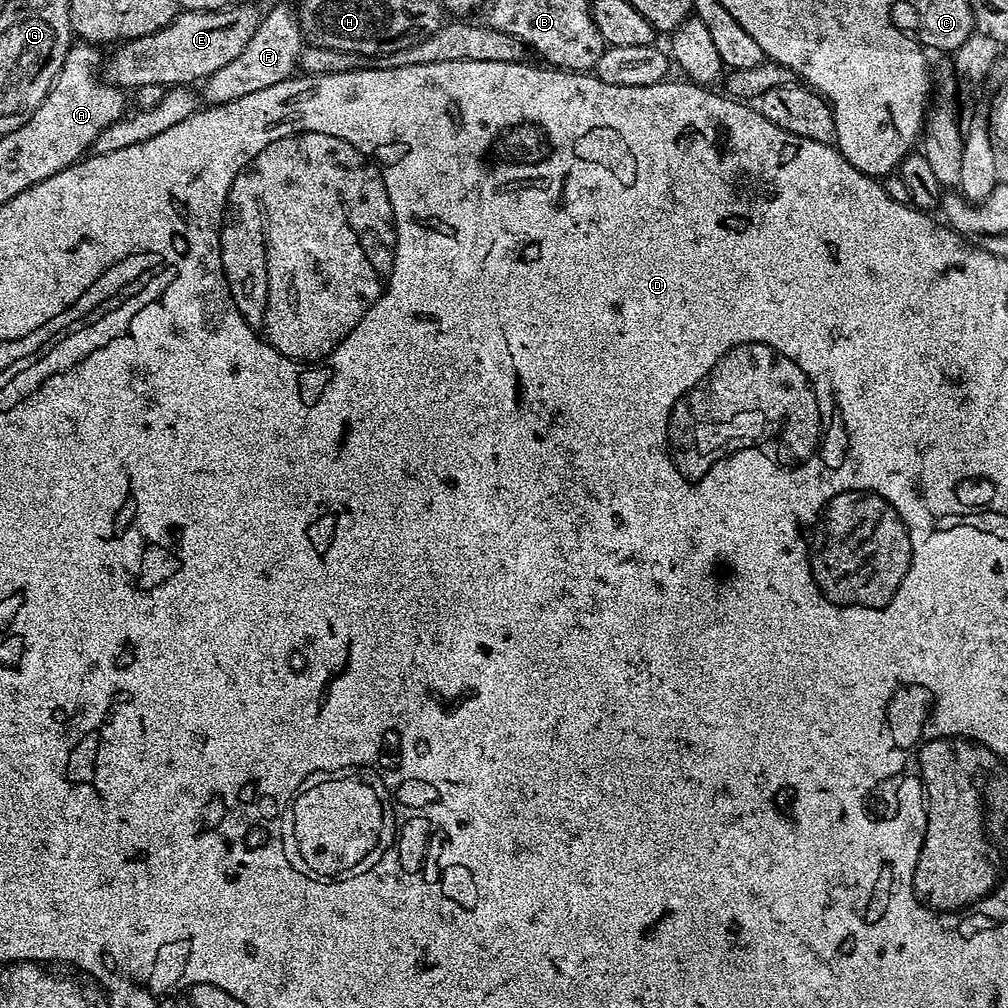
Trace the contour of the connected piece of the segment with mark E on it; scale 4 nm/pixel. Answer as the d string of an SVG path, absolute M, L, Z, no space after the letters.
M240 2L213 12L181 11L162 30L137 40L123 41L115 49L117 52L103 61L103 79L121 90L135 90L151 84L171 86L203 82L214 70L222 70L222 66L234 62L234 58L246 50L261 19L261 9Z

